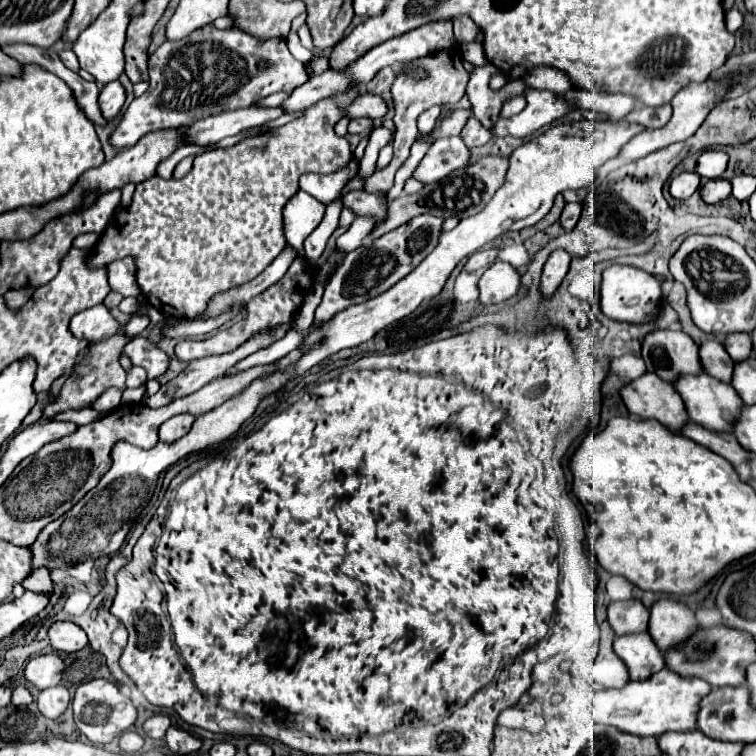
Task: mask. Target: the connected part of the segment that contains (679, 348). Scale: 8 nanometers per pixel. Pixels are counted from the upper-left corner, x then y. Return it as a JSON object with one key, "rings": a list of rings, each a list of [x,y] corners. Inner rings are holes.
{"rings":[[[652,330],[642,342],[646,368],[666,382],[676,382],[684,374],[702,372],[698,346],[682,330]]]}

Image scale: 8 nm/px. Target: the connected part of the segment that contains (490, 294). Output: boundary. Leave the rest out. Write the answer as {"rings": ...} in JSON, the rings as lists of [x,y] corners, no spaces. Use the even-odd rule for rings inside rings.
{"rings":[[[494,262],[480,278],[478,292],[480,304],[502,304],[508,298],[516,296],[522,286],[522,278],[508,262]]]}

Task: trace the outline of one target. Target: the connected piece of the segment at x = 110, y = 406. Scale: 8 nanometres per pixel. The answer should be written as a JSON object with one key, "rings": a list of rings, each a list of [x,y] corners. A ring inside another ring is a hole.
{"rings":[[[110,388],[110,392],[104,392],[100,396],[100,400],[96,400],[96,404],[92,408],[98,410],[98,412],[102,412],[102,414],[106,414],[106,412],[110,412],[110,410],[114,410],[114,408],[120,406],[120,396],[122,396],[120,390]]]}

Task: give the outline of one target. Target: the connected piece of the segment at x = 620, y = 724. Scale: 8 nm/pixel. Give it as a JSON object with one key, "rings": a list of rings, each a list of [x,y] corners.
{"rings":[[[666,668],[646,680],[630,680],[622,688],[594,692],[590,716],[598,724],[614,726],[636,736],[660,736],[664,732],[686,732],[696,726],[696,704],[710,692],[704,680],[684,680]]]}

